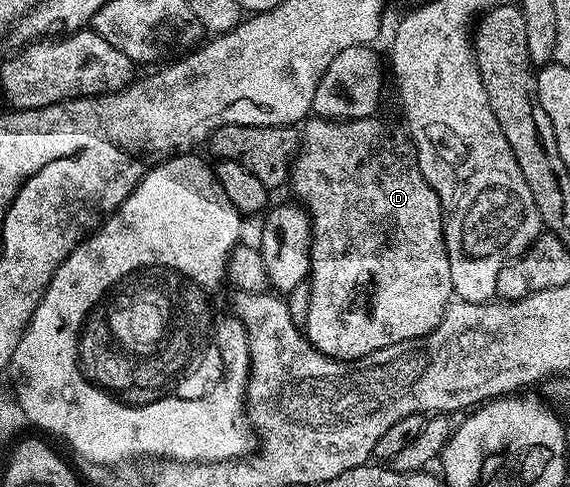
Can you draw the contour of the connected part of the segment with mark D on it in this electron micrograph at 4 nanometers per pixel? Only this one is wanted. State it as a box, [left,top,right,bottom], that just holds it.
[289,116,453,360]

